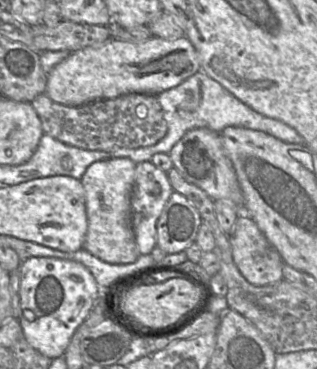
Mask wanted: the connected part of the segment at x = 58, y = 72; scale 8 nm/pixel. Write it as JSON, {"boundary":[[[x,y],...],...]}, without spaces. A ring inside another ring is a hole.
{"boundary":[[[150,37],[140,42],[128,42],[109,39],[105,42],[75,51],[57,64],[47,74],[45,94],[54,102],[78,107],[98,100],[117,98],[131,93],[155,95],[180,85],[187,78],[200,70],[200,62],[196,49],[186,37],[166,40]]]}

